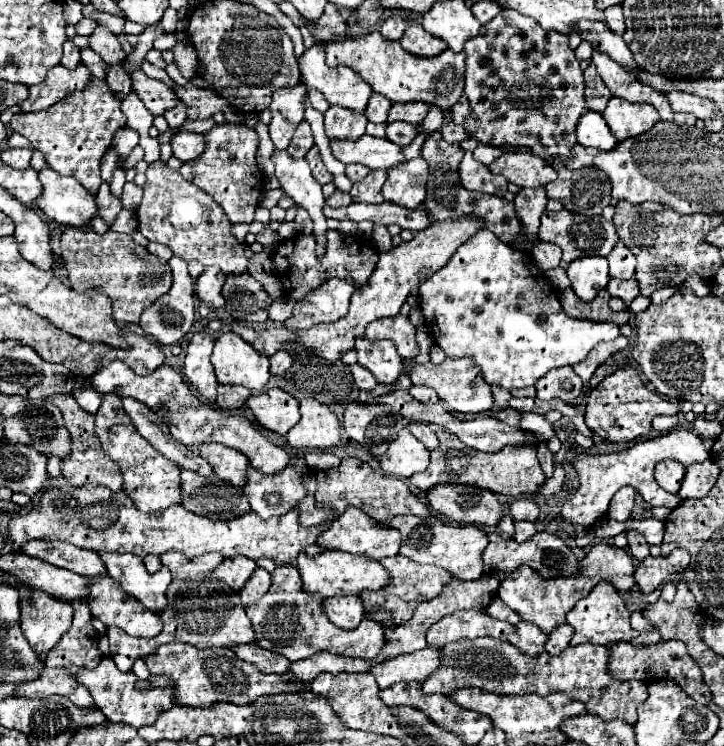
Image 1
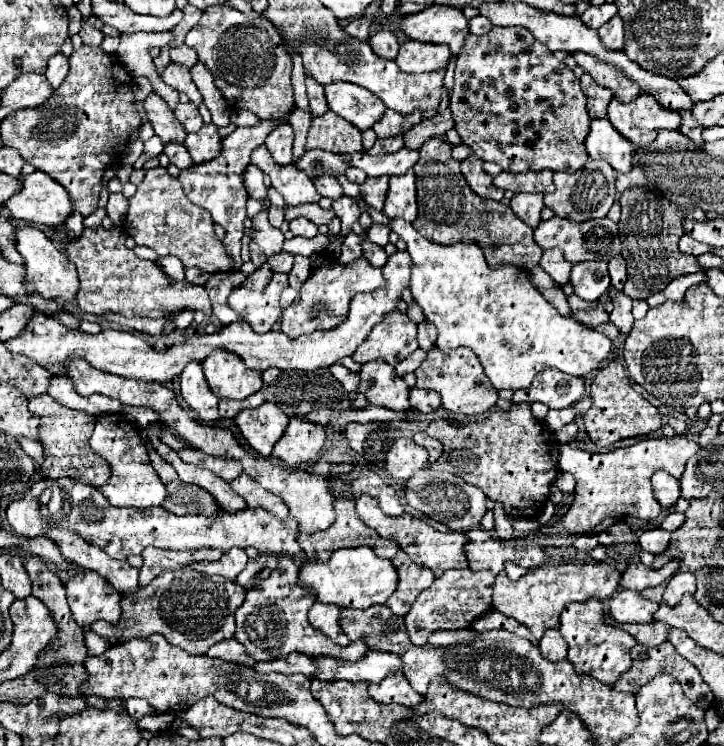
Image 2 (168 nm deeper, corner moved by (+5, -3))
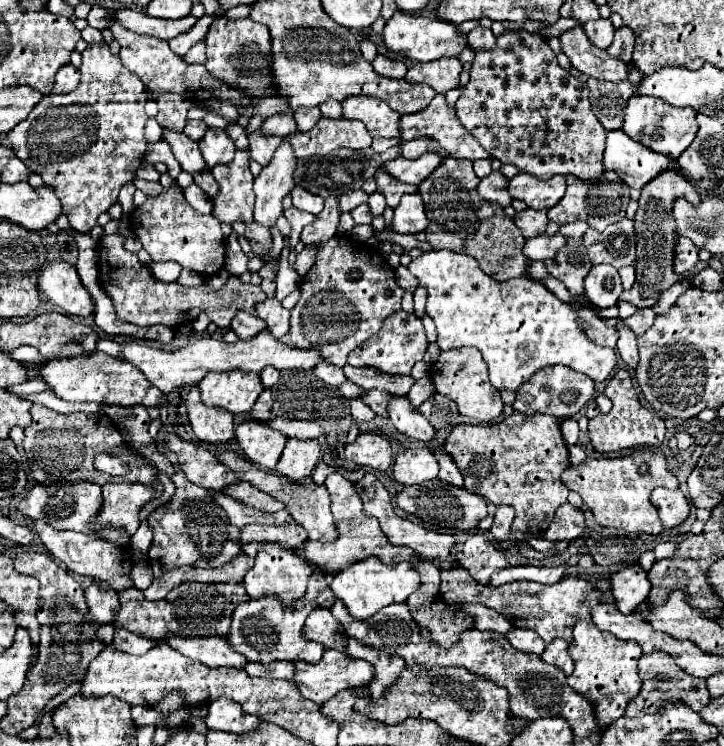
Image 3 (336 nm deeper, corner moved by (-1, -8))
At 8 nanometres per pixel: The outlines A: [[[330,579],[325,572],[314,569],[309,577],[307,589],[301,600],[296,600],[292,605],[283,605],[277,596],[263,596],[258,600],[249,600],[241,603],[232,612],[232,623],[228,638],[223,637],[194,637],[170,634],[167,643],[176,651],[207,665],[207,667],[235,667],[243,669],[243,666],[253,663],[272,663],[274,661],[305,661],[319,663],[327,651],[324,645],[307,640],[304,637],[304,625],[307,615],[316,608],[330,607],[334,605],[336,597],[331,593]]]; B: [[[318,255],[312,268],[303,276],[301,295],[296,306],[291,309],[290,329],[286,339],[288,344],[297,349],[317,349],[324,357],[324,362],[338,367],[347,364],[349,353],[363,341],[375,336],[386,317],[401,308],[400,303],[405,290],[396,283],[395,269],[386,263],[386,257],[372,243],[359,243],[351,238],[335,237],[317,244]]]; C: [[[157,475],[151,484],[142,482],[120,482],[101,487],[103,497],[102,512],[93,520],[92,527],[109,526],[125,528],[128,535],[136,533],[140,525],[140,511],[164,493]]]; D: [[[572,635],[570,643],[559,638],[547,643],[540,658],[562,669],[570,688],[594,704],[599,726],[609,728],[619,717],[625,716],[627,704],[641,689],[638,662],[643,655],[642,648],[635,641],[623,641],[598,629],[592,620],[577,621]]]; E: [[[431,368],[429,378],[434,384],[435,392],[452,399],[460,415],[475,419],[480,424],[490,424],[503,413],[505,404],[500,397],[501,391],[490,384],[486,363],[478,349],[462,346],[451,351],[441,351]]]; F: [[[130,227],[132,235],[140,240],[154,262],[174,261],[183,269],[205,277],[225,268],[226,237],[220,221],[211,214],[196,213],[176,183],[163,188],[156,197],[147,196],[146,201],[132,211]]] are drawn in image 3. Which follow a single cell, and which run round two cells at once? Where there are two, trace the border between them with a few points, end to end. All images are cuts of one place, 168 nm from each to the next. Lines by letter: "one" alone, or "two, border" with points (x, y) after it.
A: two, border (227, 638), (227, 642), (248, 662)
B: one
C: one
D: two, border (569, 643), (567, 652), (573, 662), (573, 671), (567, 676)
E: one
F: one

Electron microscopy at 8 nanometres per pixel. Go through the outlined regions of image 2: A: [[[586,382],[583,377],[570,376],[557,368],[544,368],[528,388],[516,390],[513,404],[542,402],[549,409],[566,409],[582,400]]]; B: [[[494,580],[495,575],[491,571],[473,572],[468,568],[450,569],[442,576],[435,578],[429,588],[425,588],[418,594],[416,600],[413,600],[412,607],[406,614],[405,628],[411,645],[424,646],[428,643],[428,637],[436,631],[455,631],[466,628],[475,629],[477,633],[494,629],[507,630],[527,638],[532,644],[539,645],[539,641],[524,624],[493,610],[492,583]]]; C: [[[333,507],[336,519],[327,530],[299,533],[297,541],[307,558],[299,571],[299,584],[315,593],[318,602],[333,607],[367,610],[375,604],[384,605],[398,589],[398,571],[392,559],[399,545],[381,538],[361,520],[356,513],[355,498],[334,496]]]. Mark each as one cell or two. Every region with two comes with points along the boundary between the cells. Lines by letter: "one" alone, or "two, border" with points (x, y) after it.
A: one
B: two, border (492, 609), (482, 614), (471, 627)
C: two, border (391, 559), (377, 555), (367, 545), (363, 544), (339, 547), (326, 561), (306, 560)

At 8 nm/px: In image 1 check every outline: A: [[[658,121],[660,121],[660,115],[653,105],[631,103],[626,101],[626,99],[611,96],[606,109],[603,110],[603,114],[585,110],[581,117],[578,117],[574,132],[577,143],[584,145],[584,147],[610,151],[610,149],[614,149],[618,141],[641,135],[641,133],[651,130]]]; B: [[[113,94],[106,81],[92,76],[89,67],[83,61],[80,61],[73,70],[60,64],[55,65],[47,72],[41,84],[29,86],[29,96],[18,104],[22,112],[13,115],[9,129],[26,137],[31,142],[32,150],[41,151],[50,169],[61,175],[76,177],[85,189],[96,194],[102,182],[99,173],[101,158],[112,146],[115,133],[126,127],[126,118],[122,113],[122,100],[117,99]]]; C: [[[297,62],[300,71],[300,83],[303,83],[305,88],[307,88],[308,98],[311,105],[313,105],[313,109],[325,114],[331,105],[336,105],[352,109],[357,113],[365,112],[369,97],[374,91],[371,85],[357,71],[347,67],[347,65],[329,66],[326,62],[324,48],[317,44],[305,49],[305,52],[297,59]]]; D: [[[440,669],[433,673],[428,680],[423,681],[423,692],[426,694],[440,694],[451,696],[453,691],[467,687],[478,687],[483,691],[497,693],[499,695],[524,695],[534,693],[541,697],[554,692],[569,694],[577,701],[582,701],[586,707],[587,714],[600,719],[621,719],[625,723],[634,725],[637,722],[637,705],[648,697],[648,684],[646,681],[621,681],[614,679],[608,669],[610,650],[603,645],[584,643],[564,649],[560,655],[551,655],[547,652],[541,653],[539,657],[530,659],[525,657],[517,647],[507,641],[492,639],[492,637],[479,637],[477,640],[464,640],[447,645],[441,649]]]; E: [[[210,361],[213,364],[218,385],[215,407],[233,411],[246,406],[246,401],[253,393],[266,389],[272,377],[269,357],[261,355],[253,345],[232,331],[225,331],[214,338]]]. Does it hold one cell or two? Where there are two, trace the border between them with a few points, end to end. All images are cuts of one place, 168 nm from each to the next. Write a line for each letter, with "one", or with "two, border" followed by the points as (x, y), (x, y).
A: two, border (602, 114), (610, 132), (618, 140)
B: two, border (92, 76), (86, 87), (72, 90), (53, 104), (37, 111), (21, 112)
C: two, border (308, 90), (316, 89), (330, 105)
D: one
E: two, border (218, 383), (242, 385), (252, 393)

